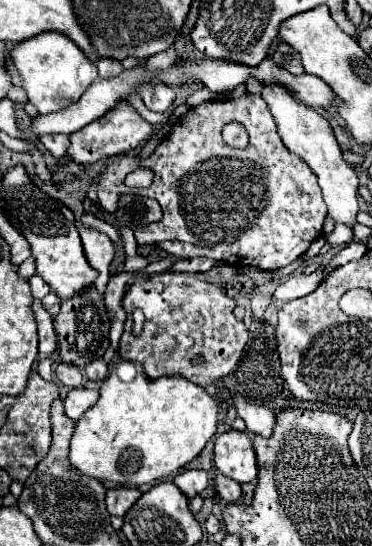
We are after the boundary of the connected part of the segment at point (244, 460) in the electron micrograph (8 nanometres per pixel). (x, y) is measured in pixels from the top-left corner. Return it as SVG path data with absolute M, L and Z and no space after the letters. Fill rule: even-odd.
M229 430L215 440L215 466L239 484L253 482L259 474L253 440L247 432Z

